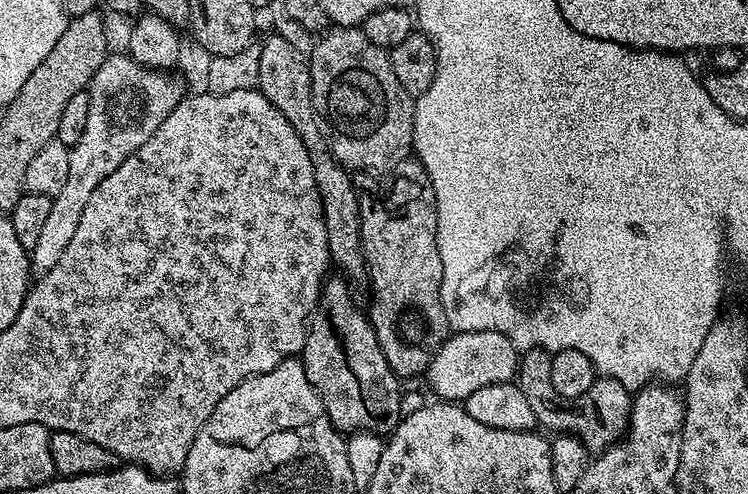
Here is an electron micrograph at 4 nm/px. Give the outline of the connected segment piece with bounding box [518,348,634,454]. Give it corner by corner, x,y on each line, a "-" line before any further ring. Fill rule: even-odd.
528,348
525,353
525,356
523,353
518,360
518,383
522,394
526,398
526,403
534,409
537,425
541,429
549,428
549,430
544,430
552,434
578,436
580,441
588,447
589,453
592,454
605,452
607,448
620,443
624,439
628,431
628,422
632,418
632,402
634,399
633,393
629,388
622,386
622,382
618,382
617,380
597,378
594,386
590,386
590,390
586,390
586,394
582,394
573,400
570,398
562,398
558,394
558,390
554,390
553,383
550,382
551,355
544,352
541,348

